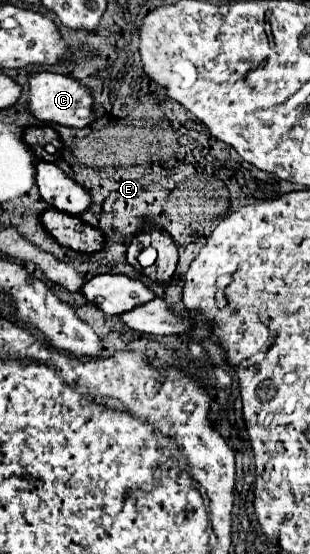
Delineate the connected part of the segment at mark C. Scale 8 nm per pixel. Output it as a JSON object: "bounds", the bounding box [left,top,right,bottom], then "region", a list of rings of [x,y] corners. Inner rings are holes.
{"bounds":[30,73,96,129],"region":[[[36,73],[30,77],[30,111],[40,121],[82,129],[92,121],[96,121],[96,113],[92,107],[94,107],[92,93],[82,83],[78,83],[68,75]]]}

